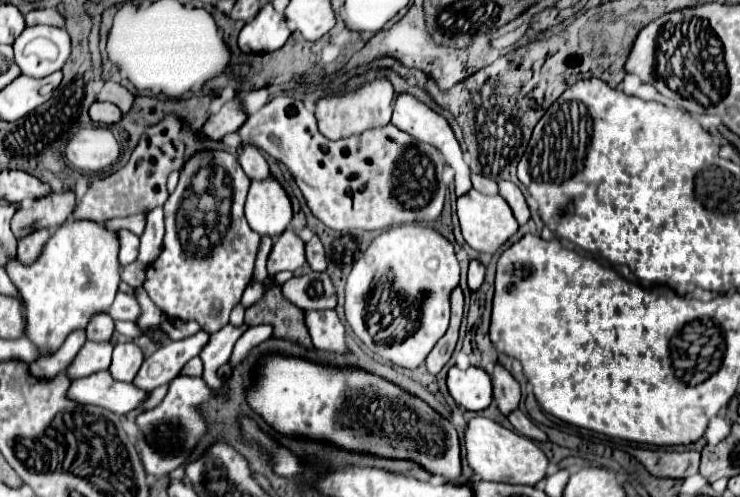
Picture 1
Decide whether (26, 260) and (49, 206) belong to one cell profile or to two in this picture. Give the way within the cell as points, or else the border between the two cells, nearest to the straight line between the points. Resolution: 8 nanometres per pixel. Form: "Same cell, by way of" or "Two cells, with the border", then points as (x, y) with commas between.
Two cells, with the border (18, 241), (21, 238), (29, 237), (29, 234), (36, 233), (37, 230), (47, 229), (51, 234)

